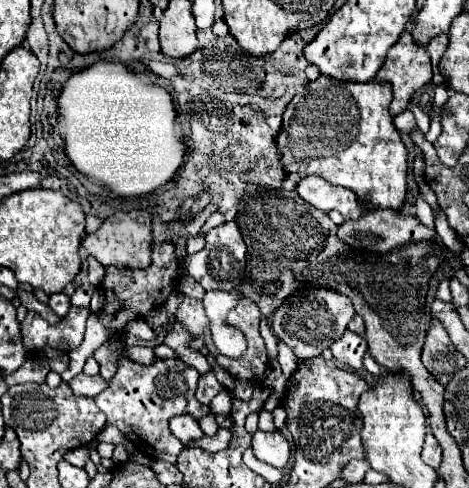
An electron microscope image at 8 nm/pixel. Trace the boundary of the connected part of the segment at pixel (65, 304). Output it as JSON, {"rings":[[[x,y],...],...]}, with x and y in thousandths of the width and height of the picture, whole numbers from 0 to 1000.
{"rings":[[[117,600],[104,609],[104,629],[126,645],[126,650],[139,650],[151,621],[147,621],[147,609],[139,600]]]}

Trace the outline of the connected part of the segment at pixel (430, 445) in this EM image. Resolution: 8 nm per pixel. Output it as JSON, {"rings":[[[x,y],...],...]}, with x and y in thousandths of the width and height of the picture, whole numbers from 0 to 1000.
{"rings":[[[919,883],[910,887],[910,900],[906,900],[902,945],[915,949],[923,961],[936,961],[936,953],[940,953],[940,916],[936,916],[936,908],[932,908],[932,900],[923,895]]]}

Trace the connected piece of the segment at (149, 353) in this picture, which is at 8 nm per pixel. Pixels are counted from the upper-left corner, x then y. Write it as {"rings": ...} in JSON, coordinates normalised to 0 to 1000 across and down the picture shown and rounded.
{"rings":[[[292,707],[292,711],[275,711],[271,723],[275,723],[275,732],[279,732],[284,740],[292,740],[292,744],[309,744],[309,748],[318,748],[318,744],[326,740],[326,732],[330,732],[322,707]]]}

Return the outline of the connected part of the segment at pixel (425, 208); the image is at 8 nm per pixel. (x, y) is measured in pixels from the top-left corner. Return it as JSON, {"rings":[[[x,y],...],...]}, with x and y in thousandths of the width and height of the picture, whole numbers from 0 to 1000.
{"rings":[[[898,404],[889,408],[889,445],[893,445],[893,453],[898,453],[906,465],[915,465],[915,469],[923,469],[923,465],[928,465],[923,428],[919,428],[919,420],[915,420],[915,416],[906,416]]]}

